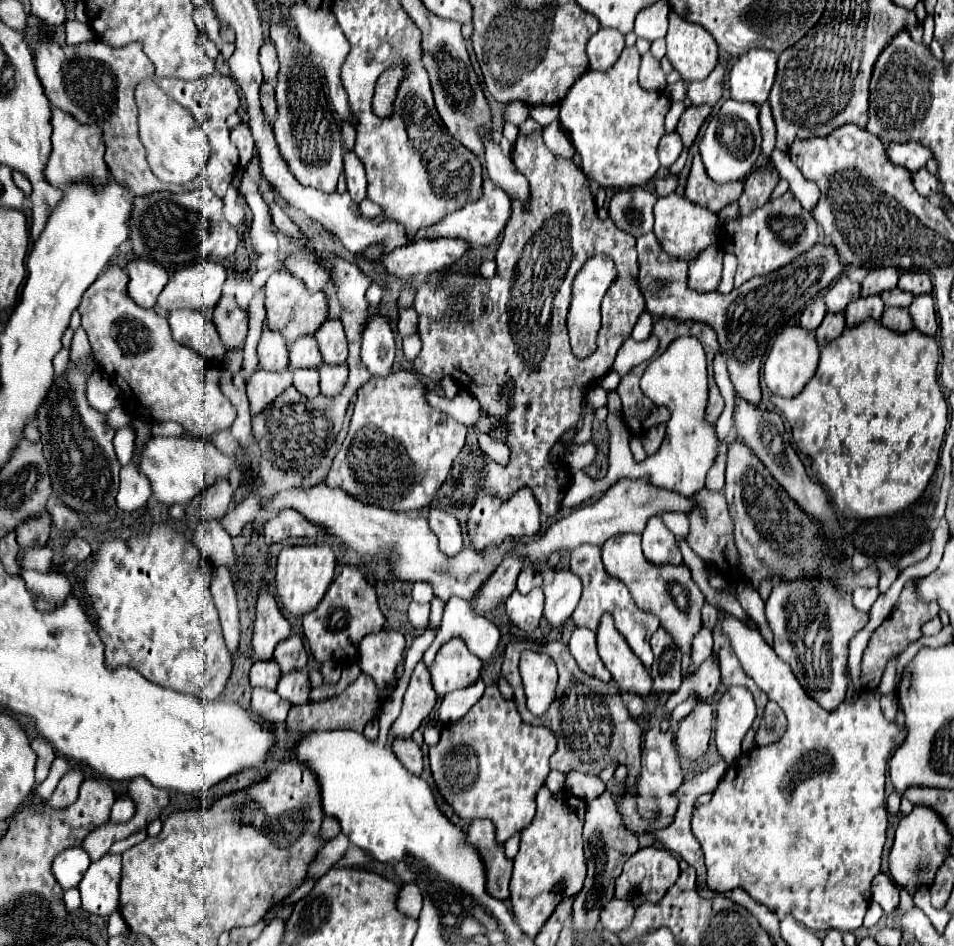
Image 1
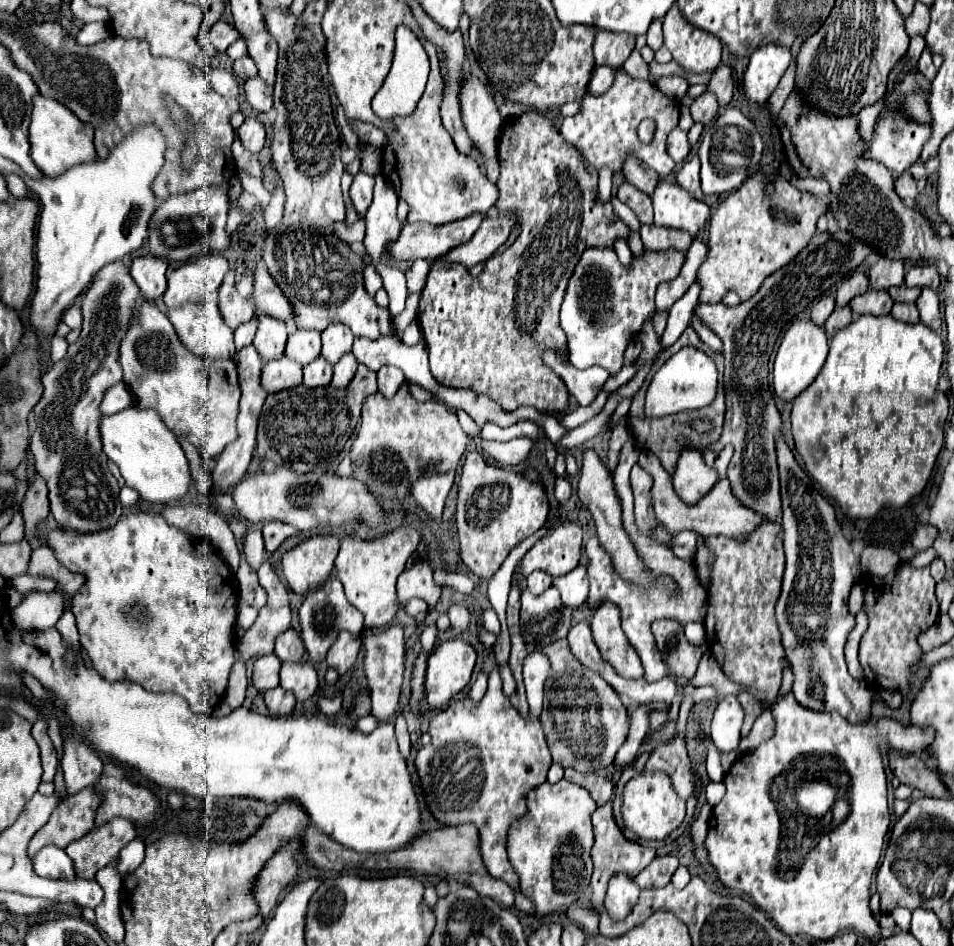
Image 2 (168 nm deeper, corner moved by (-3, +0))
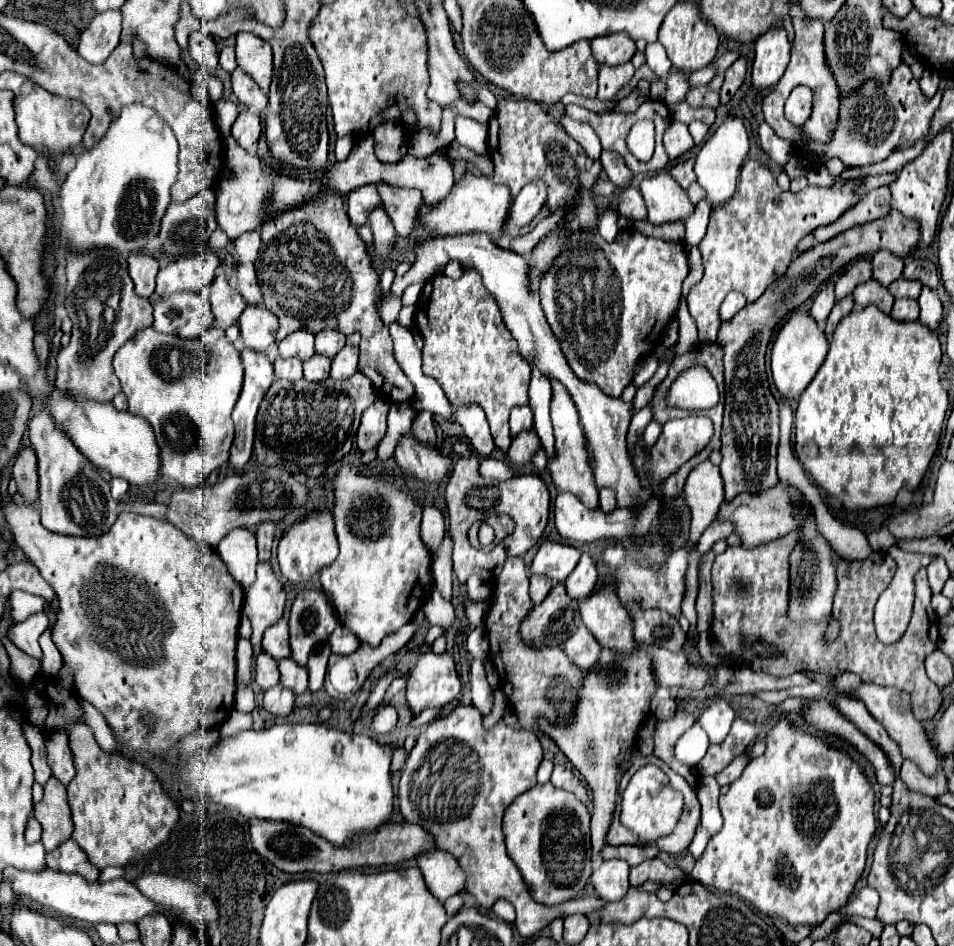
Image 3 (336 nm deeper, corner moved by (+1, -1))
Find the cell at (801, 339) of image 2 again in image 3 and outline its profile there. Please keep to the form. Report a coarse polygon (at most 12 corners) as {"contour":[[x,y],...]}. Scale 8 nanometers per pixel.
{"contour":[[794,312],[772,346],[770,370],[786,400],[820,370],[828,342]]}

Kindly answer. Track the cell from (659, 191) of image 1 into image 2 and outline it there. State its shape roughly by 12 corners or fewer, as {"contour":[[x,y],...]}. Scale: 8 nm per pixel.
{"contour":[[630,157],[624,177],[652,195],[660,179],[642,161]]}

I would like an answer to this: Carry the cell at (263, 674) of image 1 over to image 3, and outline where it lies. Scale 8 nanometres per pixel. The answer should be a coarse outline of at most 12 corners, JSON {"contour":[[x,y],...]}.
{"contour":[[260,652],[254,680],[262,690],[280,682],[278,662]]}

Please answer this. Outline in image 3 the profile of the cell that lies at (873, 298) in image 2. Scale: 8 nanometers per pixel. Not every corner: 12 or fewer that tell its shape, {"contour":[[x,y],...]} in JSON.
{"contour":[[874,278],[856,286],[858,308],[876,304],[890,314],[892,294]]}

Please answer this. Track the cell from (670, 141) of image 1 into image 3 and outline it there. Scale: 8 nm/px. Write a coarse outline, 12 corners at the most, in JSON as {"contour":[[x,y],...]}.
{"contour":[[672,120],[663,143],[670,160],[694,146],[688,125]]}

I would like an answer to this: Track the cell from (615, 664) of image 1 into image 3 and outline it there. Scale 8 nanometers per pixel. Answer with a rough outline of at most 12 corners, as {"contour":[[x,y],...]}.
{"contour":[[612,584],[580,602],[602,646],[634,650],[632,618]]}

